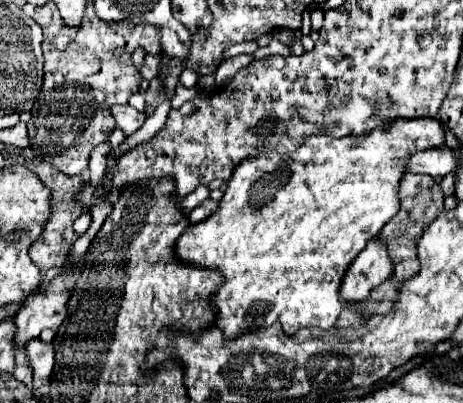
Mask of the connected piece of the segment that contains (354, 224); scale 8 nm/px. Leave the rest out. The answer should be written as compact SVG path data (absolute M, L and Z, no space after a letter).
M396 117L396 119L392 119L388 123L388 127L376 127L370 133L364 133L364 135L348 135L348 137L342 137L342 139L332 139L330 135L310 135L290 155L288 153L286 155L278 155L278 153L272 153L272 151L258 151L256 155L244 159L244 163L240 163L240 167L236 167L232 179L228 181L228 187L224 191L224 197L220 199L220 205L218 205L216 213L212 213L206 221L202 221L198 225L190 225L188 231L176 243L176 255L180 259L190 261L190 263L200 265L200 267L220 269L224 273L224 283L218 289L216 297L212 299L212 305L216 309L216 325L222 327L226 331L226 335L234 337L232 335L234 327L230 327L228 321L234 321L234 325L246 325L246 321L258 321L258 311L274 311L274 315L278 315L278 321L284 325L284 331L288 335L294 335L302 327L332 329L336 325L336 319L338 319L340 311L342 311L340 283L342 283L342 277L344 277L346 269L350 267L354 257L366 247L366 243L372 237L376 237L380 233L380 229L400 209L398 185L400 185L402 177L408 173L408 159L416 151L436 149L436 147L442 147L444 143L446 143L446 135L444 135L444 127L442 127L440 119L436 119L436 117L412 117L412 119Z

